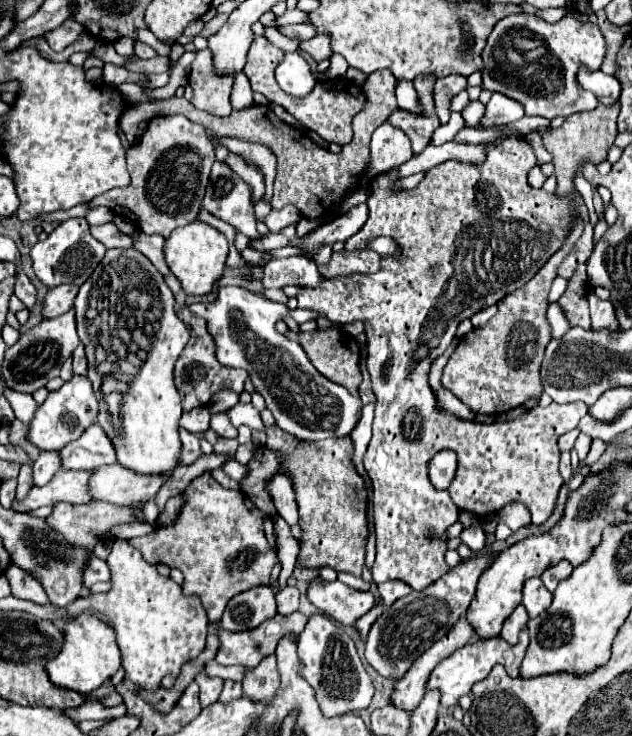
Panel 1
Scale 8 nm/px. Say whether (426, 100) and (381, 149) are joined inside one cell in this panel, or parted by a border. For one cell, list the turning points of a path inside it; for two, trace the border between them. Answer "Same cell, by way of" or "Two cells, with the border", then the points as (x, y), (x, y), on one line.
Two cells, with the border (389, 121), (396, 128), (401, 128), (404, 131), (404, 134), (410, 139), (413, 153), (416, 154)

